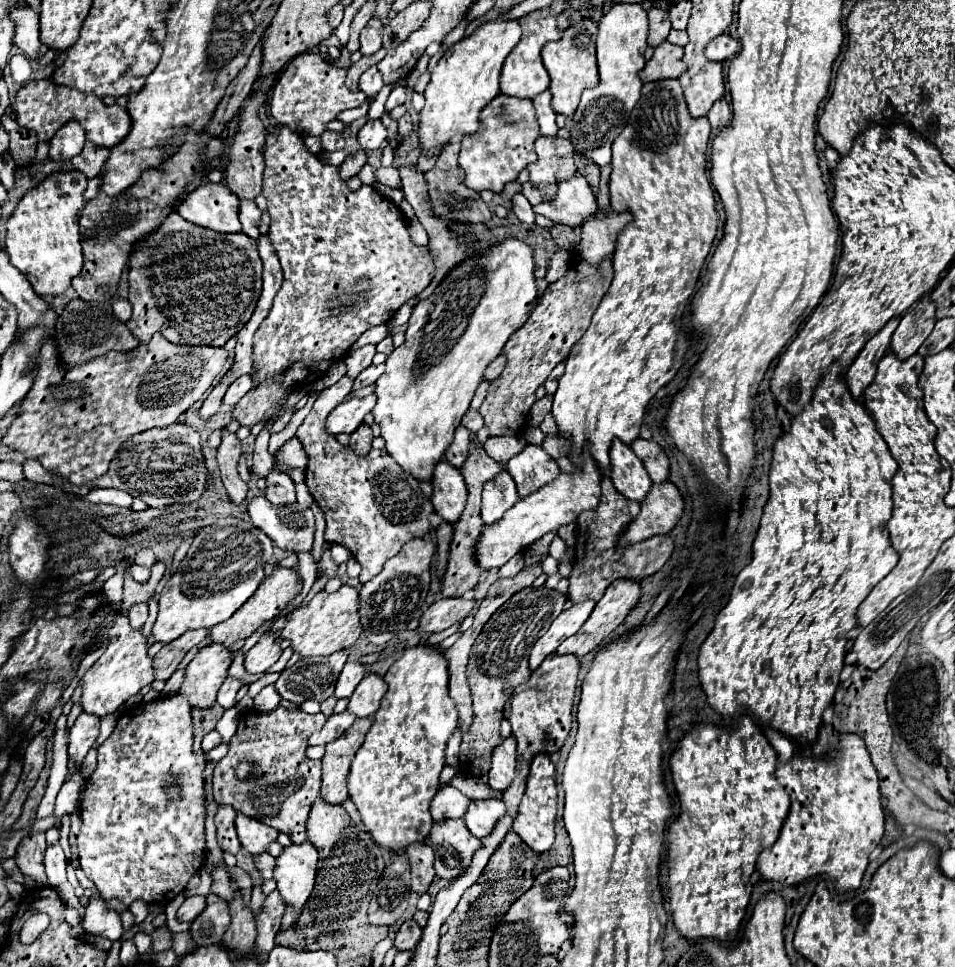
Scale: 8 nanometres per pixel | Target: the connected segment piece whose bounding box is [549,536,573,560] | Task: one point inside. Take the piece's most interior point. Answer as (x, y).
(557, 549)

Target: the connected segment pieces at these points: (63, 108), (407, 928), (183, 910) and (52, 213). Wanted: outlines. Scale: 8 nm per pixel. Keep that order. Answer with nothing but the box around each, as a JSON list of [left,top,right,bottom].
[[13,80,131,148],[393,920,421,950],[177,896,205,922],[5,170,87,296]]

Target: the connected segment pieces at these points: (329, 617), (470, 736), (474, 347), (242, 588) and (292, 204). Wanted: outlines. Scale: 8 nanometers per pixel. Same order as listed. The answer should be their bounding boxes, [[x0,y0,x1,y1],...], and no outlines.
[[279,586,363,658],[459,588,567,778],[373,236,539,480],[153,516,273,642],[233,126,435,426]]

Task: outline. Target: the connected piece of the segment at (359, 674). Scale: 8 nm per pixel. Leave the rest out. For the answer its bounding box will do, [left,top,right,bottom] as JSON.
[333,662,365,698]

